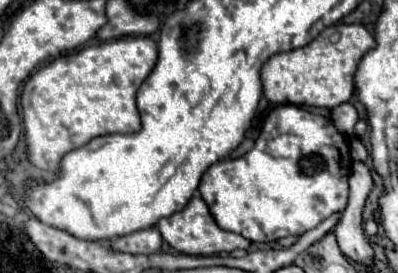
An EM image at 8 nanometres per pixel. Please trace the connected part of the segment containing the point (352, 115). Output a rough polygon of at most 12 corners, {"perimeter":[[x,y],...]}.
{"perimeter":[[352,104],[330,110],[330,118],[342,136],[354,136],[358,112]]}

